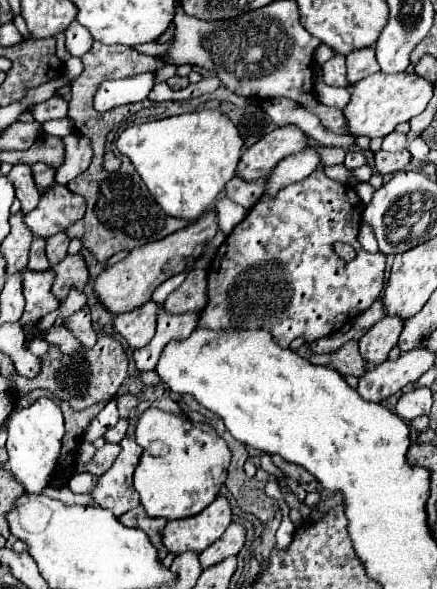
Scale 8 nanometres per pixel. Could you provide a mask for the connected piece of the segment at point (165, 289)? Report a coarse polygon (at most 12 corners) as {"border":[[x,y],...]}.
{"border":[[185,274],[169,278],[151,296],[163,304],[165,298],[185,280]]}

